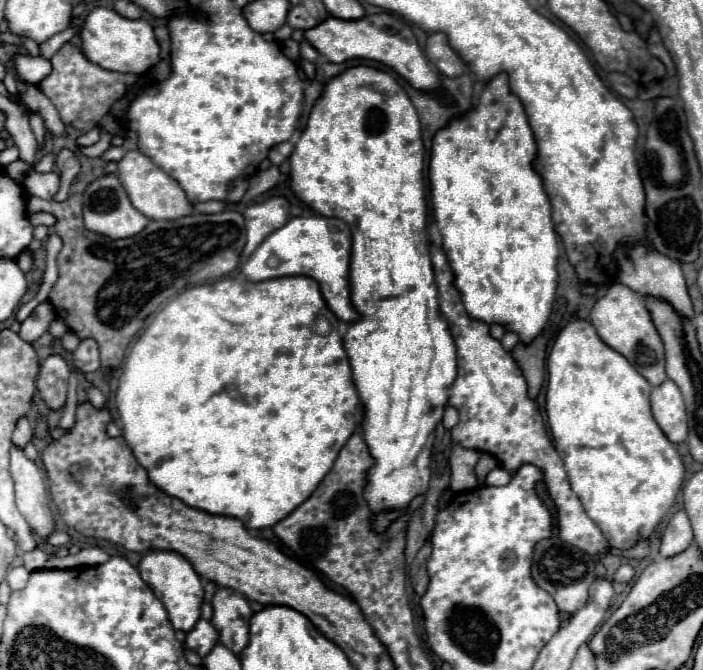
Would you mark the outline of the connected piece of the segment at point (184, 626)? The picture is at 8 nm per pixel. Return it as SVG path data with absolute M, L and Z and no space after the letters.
M149 551L137 565L143 581L147 581L147 585L153 589L155 597L159 597L159 601L163 601L167 613L169 613L169 621L175 629L181 631L191 631L193 625L199 619L201 613L201 603L203 603L203 587L201 587L201 579L195 573L193 565L175 551Z

